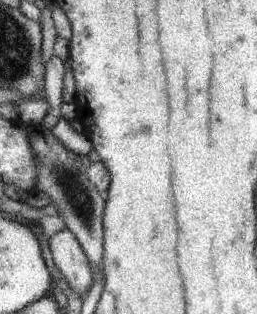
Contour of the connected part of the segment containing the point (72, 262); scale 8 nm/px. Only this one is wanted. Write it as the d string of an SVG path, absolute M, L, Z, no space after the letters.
M65 229L52 235L48 244L62 278L78 296L84 298L86 290L92 284L92 274L90 274L88 258L82 252L78 240Z

